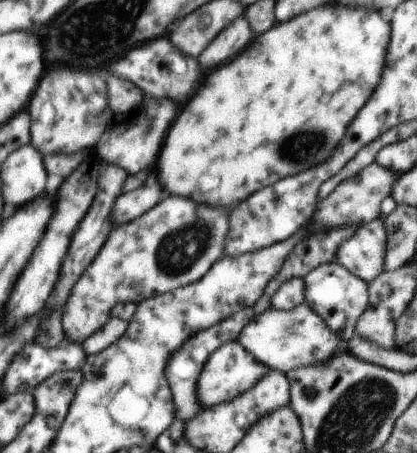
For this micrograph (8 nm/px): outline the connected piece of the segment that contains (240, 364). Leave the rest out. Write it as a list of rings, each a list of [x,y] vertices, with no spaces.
[[[236,339],[222,345],[218,351],[212,353],[210,361],[204,365],[197,384],[197,396],[201,406],[212,408],[215,405],[234,399],[249,389],[252,389],[268,371],[266,365],[256,361],[252,354]]]

